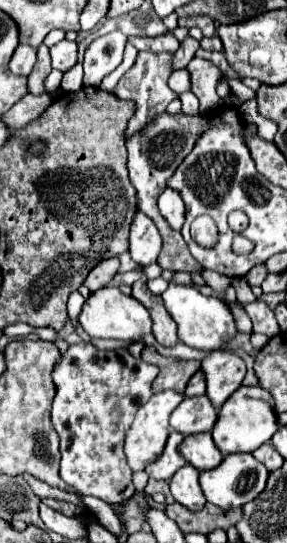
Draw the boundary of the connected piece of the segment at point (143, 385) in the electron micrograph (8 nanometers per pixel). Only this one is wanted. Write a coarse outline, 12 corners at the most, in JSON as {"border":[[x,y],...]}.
{"border":[[76,343],[54,365],[60,477],[134,495],[124,437],[158,367]]}

